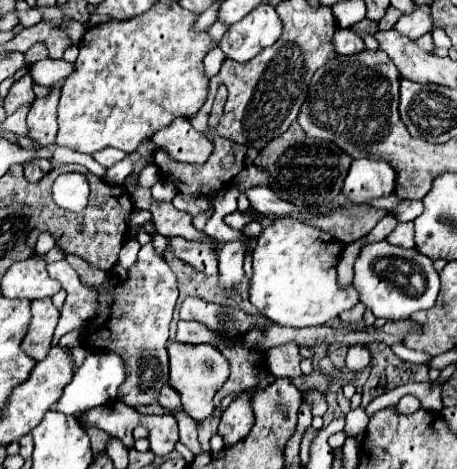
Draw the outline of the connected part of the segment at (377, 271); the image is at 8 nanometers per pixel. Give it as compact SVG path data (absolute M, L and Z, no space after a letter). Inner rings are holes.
M381 240L363 246L359 258L355 260L353 286L359 290L361 302L375 314L375 318L407 320L415 312L435 304L439 292L439 274L433 268L433 260L421 256L417 248L407 250Z

